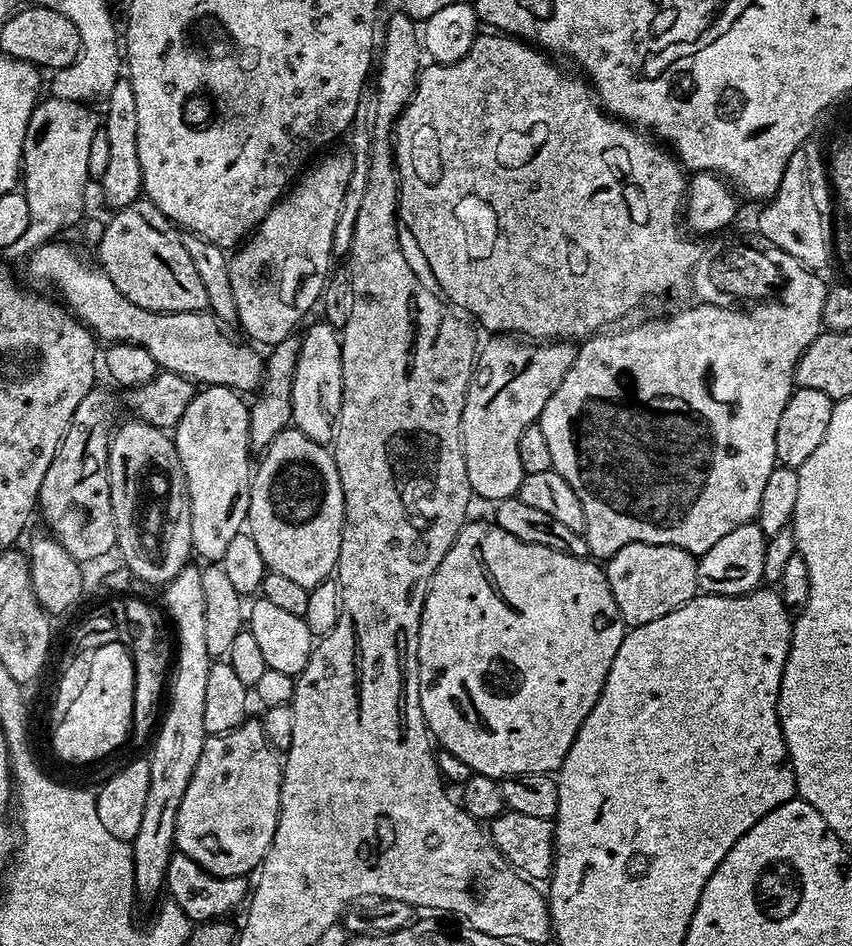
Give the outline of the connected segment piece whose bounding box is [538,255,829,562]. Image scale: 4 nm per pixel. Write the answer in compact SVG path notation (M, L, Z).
M781 255L778 260L780 275L784 281L779 289L777 298L769 299L767 302L756 302L751 305L749 312L739 312L736 308L719 308L716 304L696 304L693 308L684 308L681 312L673 314L669 320L648 320L645 324L636 324L629 332L612 332L607 334L597 334L581 343L576 349L576 357L570 366L570 370L566 372L566 378L562 378L562 386L558 386L558 390L554 390L554 394L550 396L550 402L546 402L546 406L542 410L538 421L542 435L546 437L546 443L550 445L550 458L552 459L552 471L562 474L562 478L566 478L566 482L570 482L570 486L574 489L574 494L578 494L578 502L582 502L582 510L586 510L586 530L583 538L588 543L589 553L597 561L606 562L614 554L618 554L618 550L622 550L622 546L633 544L634 542L646 542L647 544L661 544L662 546L678 546L686 549L691 556L697 558L704 556L706 550L710 550L710 546L714 546L714 542L720 541L726 534L730 534L730 530L734 530L743 524L750 524L755 521L758 514L758 502L762 502L762 489L766 487L766 478L770 478L770 474L778 467L776 459L776 435L778 434L778 418L782 418L782 410L786 410L786 402L792 397L794 391L794 377L796 375L796 363L800 360L800 355L810 346L810 342L814 342L814 338L820 335L822 331L822 302L826 302L826 294L829 285L824 284L823 275L817 274L813 269L805 268L799 264L792 256Z

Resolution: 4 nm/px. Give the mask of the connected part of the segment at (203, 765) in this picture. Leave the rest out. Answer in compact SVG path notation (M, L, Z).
M248 718L226 734L208 736L182 806L178 806L175 847L217 878L244 878L247 872L255 873L274 842L281 775L281 757L269 744L259 719Z

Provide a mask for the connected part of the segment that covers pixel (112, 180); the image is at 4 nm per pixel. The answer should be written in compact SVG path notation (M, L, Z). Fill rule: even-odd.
M117 78L114 90L103 101L102 130L106 134L106 142L110 145L110 159L106 165L106 174L98 177L100 192L115 210L130 206L130 202L141 199L144 183L142 168L138 166L138 98L134 94L134 86L126 78Z

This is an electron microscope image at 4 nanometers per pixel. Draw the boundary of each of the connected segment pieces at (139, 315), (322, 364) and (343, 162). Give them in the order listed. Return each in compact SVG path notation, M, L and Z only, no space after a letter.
M60 243L44 244L27 257L28 276L53 284L60 291L59 299L92 331L97 341L142 346L150 358L154 358L157 369L185 376L200 386L217 384L241 394L252 394L259 389L260 381L264 379L262 356L255 352L255 347L231 340L211 312L146 310L130 302L130 298L110 282L103 268L95 263L87 264L70 245Z
M327 322L312 325L301 337L299 360L292 383L292 424L312 441L327 445L333 441L342 398L342 358L340 336Z
M348 150L332 152L325 160L319 160L295 181L291 191L280 197L279 202L266 214L264 221L256 227L256 231L235 249L234 255L228 261L230 290L234 290L234 306L238 306L239 327L244 327L245 334L249 336L247 339L257 340L252 341L257 345L271 346L289 339L295 333L292 331L299 326L300 319L315 304L317 307L318 301L323 297L326 277L330 272L328 263L333 263L334 260L334 225L342 210L342 194L346 194L346 182L350 182L354 162L352 153Z

